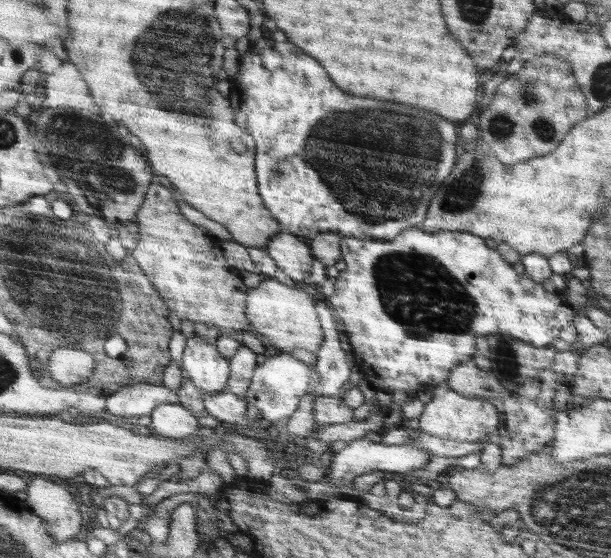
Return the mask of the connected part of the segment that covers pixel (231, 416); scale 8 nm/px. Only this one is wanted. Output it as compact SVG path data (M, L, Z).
M224 390L211 396L203 396L203 402L206 414L214 416L220 423L248 425L245 419L248 406L244 398Z

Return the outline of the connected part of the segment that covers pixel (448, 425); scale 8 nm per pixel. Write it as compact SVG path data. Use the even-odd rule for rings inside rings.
M451 389L439 390L424 405L424 411L418 418L419 431L432 437L455 441L486 441L496 432L498 426L498 407L482 398L468 398Z

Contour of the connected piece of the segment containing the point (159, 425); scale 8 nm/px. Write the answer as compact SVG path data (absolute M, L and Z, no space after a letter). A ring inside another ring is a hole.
M164 403L149 414L154 433L172 439L186 439L195 435L199 429L197 416L180 403Z

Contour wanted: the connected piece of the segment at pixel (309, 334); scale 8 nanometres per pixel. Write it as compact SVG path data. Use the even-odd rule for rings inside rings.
M264 278L256 288L248 290L247 317L252 332L266 336L271 346L282 353L291 353L294 348L304 348L316 354L324 340L324 331L316 313L315 302L322 297L318 291L306 290L300 286L290 287L276 278Z

